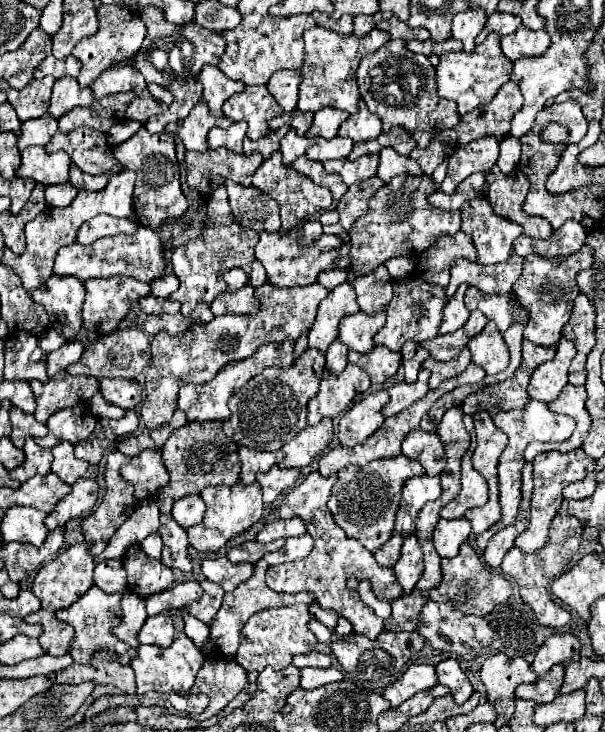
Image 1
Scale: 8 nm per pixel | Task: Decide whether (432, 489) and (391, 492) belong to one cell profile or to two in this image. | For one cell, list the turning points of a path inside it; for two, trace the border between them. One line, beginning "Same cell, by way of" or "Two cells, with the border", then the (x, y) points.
Two cells, with the border (392, 536), (395, 517), (401, 500), (401, 491), (405, 481), (426, 474)

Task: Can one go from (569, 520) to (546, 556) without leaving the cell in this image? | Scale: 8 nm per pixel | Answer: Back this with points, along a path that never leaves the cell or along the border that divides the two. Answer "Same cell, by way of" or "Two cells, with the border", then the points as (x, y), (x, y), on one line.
Same cell, by way of (560, 539)

